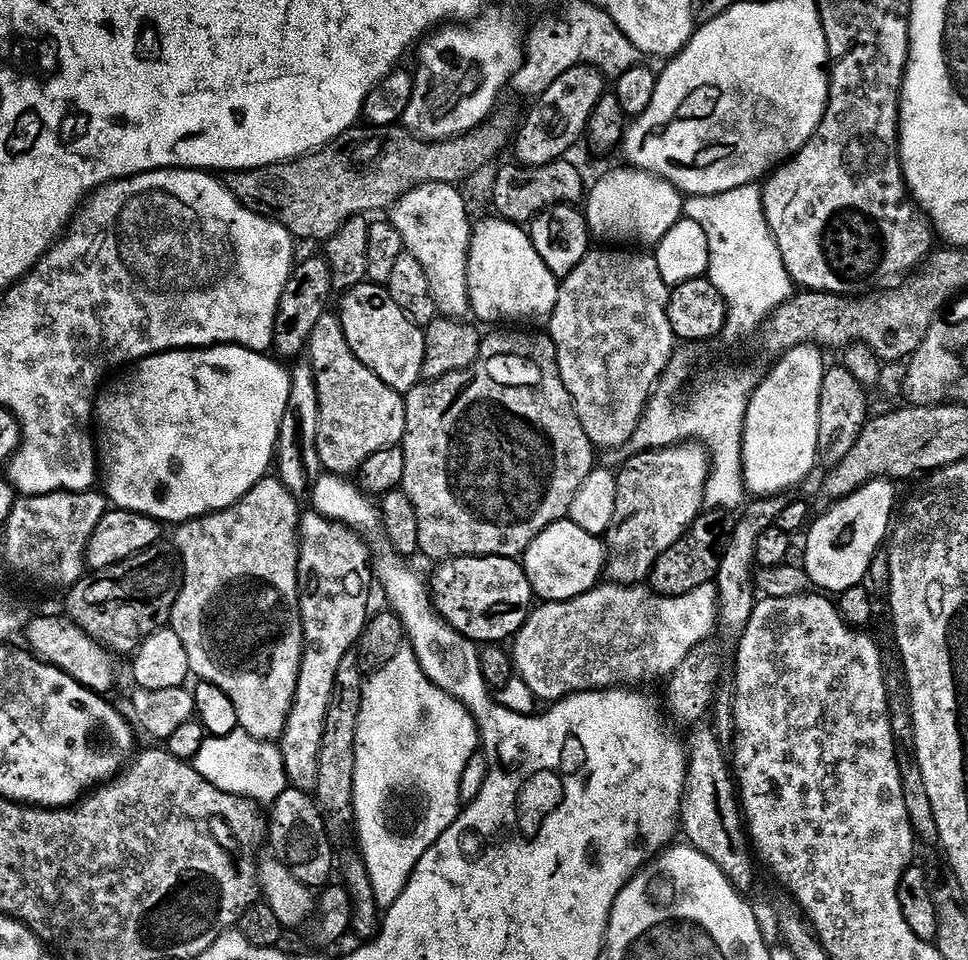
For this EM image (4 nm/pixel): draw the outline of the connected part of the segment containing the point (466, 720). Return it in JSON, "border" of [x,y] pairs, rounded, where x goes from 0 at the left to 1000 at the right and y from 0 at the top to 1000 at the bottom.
{"border":[[[425,674],[414,675],[403,690],[396,692],[394,696],[387,697],[377,707],[376,722],[374,723],[374,740],[370,744],[370,765],[368,766],[368,789],[366,790],[366,835],[364,845],[366,847],[366,864],[372,870],[371,891],[374,893],[378,906],[382,910],[384,920],[384,936],[387,945],[393,948],[399,948],[407,944],[407,940],[415,931],[415,927],[420,923],[421,917],[426,913],[426,907],[432,902],[436,890],[457,873],[457,869],[470,856],[477,845],[477,834],[475,831],[475,816],[477,815],[477,802],[481,802],[481,794],[497,778],[496,759],[492,756],[492,748],[485,742],[483,738],[476,729],[471,729],[461,719],[454,717],[436,698],[429,679]]]}

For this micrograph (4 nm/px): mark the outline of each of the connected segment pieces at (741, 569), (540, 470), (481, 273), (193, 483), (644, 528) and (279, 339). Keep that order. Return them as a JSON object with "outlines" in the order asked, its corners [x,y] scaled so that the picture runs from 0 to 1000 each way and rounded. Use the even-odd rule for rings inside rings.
{"outlines":[[[[806,517],[781,519],[776,523],[777,526],[774,524],[763,534],[763,536],[765,535],[764,543],[757,548],[756,554],[754,550],[754,557],[751,559],[744,581],[744,593],[741,594],[738,605],[744,620],[740,640],[740,658],[750,670],[756,671],[755,673],[763,672],[771,652],[777,643],[777,636],[781,634],[783,624],[783,614],[781,611],[783,560],[787,556],[791,556],[791,552],[803,549],[811,527],[811,522]]],[[[512,346],[509,350],[501,349],[496,360],[496,372],[485,383],[466,388],[445,398],[431,400],[417,413],[417,426],[419,448],[415,466],[419,477],[419,494],[415,508],[421,515],[424,523],[428,523],[428,531],[432,531],[434,575],[450,583],[449,585],[465,583],[468,579],[540,580],[541,574],[548,569],[548,565],[552,565],[557,554],[572,543],[587,538],[593,515],[597,515],[597,506],[601,506],[601,502],[617,482],[612,457],[605,452],[593,415],[585,404],[585,398],[581,396],[574,376],[574,361],[569,350],[565,348],[549,350],[545,346]]],[[[504,227],[504,238],[496,242],[496,254],[488,254],[483,264],[483,297],[488,300],[490,329],[508,338],[515,333],[561,334],[569,330],[579,305],[579,292],[556,269],[549,245],[538,234],[515,227]]],[[[228,358],[217,363],[188,363],[184,367],[164,367],[149,375],[139,376],[131,385],[120,390],[125,392],[117,391],[102,405],[97,418],[97,461],[101,472],[101,492],[105,497],[105,504],[107,500],[106,516],[115,524],[117,521],[120,529],[129,529],[132,533],[142,533],[164,542],[170,547],[178,546],[177,548],[188,547],[194,542],[205,541],[206,538],[216,538],[219,533],[228,533],[245,525],[263,504],[278,495],[277,486],[280,489],[283,483],[289,460],[289,445],[300,416],[301,404],[299,384],[293,384],[288,378],[292,379],[288,374],[271,367],[260,367],[256,363],[248,363],[245,358]]],[[[708,460],[693,467],[659,471],[648,477],[638,488],[636,534],[626,555],[626,600],[633,608],[664,609],[682,579],[693,576],[699,570],[697,567],[714,552],[723,532],[728,532],[727,511],[736,476],[726,463]]],[[[327,265],[319,271],[314,271],[303,278],[300,290],[295,294],[295,302],[291,302],[291,310],[287,315],[287,327],[283,335],[283,352],[281,363],[284,370],[289,373],[293,371],[306,371],[318,361],[318,353],[329,335],[337,327],[335,321],[339,317],[339,307],[344,307],[343,282],[338,270]]]]}

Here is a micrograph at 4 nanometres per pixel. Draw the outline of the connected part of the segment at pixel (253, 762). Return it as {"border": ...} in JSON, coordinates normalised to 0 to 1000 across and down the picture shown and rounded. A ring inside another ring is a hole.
{"border":[[[245,760],[232,767],[215,767],[209,773],[209,781],[205,781],[200,793],[200,799],[213,815],[220,817],[225,823],[237,825],[239,829],[252,829],[254,832],[263,833],[273,840],[280,840],[287,830],[299,820],[291,785],[284,774],[276,771],[268,771],[259,767],[257,763]]]}

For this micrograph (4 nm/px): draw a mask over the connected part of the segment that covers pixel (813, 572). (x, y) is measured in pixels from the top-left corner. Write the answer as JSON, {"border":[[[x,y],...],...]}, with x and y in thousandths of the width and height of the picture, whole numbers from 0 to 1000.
{"border":[[[917,498],[901,500],[874,520],[863,522],[856,533],[838,543],[833,554],[835,564],[831,567],[829,591],[835,597],[836,605],[847,611],[844,614],[848,618],[870,619],[879,613],[889,611],[893,603],[898,603],[901,585],[908,576],[905,574],[914,570],[924,546],[924,534],[928,529],[925,507],[927,505]]]}

